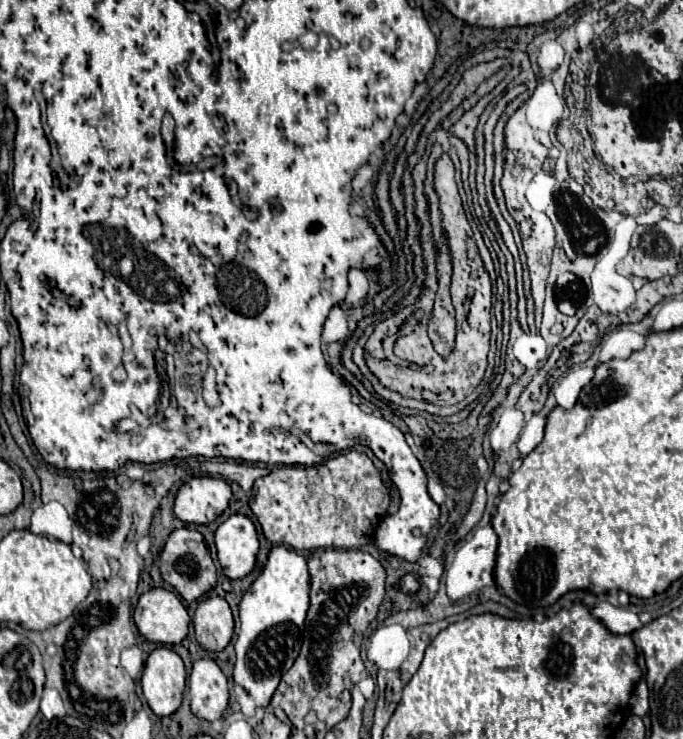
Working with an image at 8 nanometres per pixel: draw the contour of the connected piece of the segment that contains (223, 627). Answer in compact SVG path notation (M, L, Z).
M211 596L199 604L193 614L197 642L209 650L223 650L233 636L233 614L225 598Z

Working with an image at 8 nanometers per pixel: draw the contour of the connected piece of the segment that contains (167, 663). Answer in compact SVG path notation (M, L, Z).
M161 646L149 654L141 676L141 688L155 716L169 716L179 708L185 678L185 664L171 648Z

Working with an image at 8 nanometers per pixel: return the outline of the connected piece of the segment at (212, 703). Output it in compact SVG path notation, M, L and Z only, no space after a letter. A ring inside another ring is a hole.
M201 658L193 664L189 676L191 712L207 722L219 720L229 702L229 684L213 658Z

